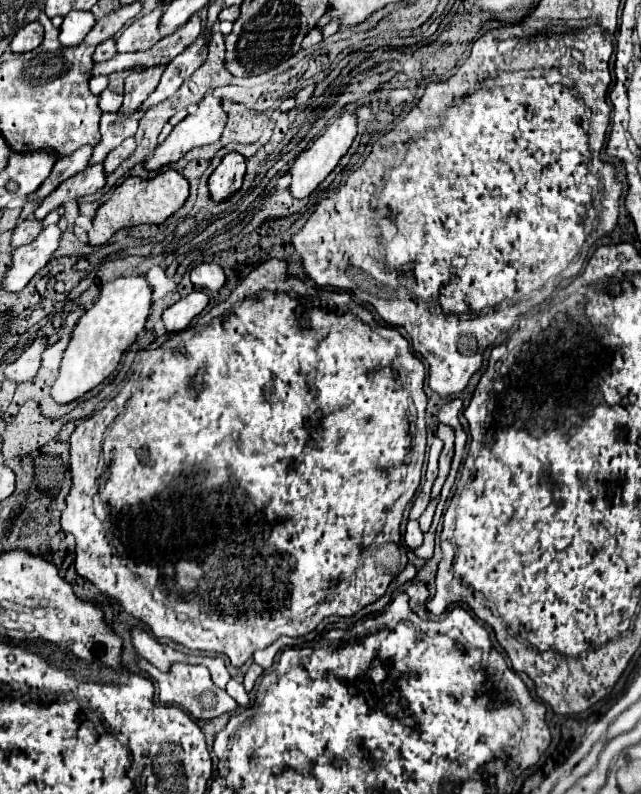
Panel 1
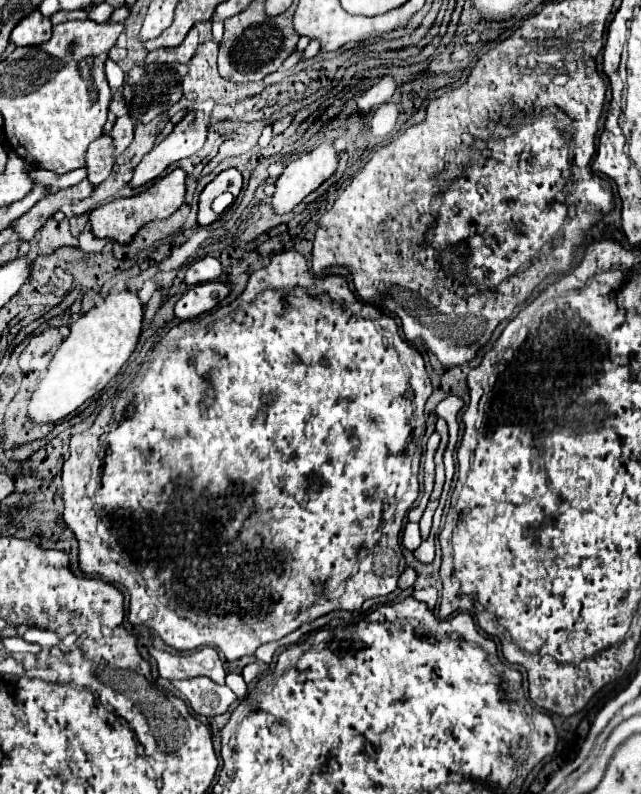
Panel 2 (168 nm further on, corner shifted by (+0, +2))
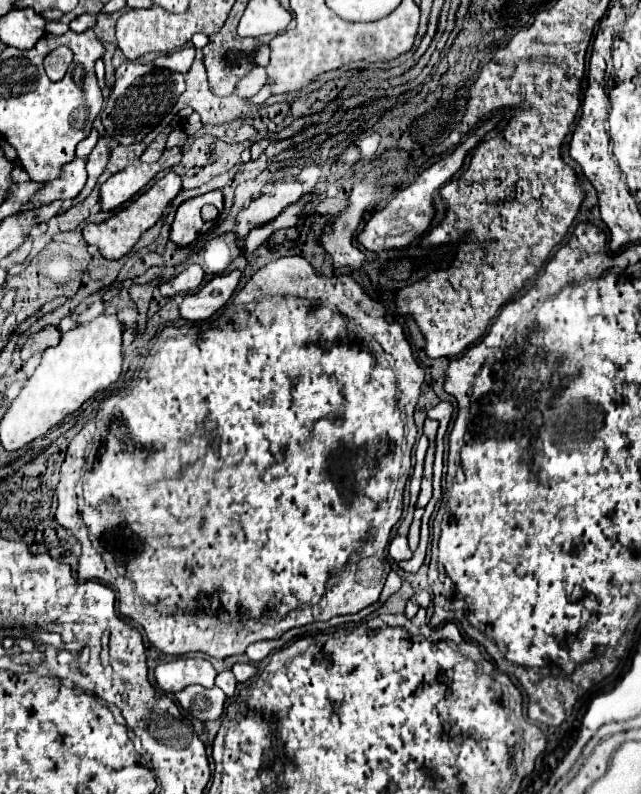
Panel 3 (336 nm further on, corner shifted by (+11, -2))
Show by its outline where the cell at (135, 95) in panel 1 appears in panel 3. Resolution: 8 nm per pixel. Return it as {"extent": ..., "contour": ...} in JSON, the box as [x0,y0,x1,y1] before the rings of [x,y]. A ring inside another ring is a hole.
{"extent":[73,134,109,204],"contour":[[[103,134],[103,136],[99,138],[97,146],[93,148],[93,152],[87,156],[87,172],[89,172],[89,180],[87,180],[87,184],[85,184],[83,192],[79,194],[79,198],[75,198],[75,200],[73,200],[73,204],[83,202],[83,198],[87,198],[87,196],[91,194],[91,190],[95,188],[97,178],[103,174],[103,170],[105,170],[105,166],[107,166],[107,162],[109,162],[109,148],[107,148],[107,140],[109,140],[109,138]]]}

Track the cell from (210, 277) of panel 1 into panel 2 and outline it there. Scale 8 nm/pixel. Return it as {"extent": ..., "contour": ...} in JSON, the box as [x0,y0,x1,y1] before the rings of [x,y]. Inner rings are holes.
{"extent":[184,256,222,286],"contour":[[[206,256],[206,258],[202,258],[202,260],[188,266],[184,282],[188,286],[196,286],[196,284],[202,284],[202,282],[212,282],[220,274],[222,274],[220,262],[216,258],[212,258],[212,256]]]}

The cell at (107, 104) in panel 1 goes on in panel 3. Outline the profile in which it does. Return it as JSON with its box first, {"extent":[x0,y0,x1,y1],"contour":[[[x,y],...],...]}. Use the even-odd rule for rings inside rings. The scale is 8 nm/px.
{"extent":[77,128,99,156],"contour":[[[93,128],[91,130],[91,134],[77,146],[77,156],[87,156],[93,148],[95,148],[95,144],[97,144],[97,140],[99,140],[99,132]]]}

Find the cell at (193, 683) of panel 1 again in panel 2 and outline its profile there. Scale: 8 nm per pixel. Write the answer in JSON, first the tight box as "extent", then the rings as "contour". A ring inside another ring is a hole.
{"extent":[172,676,236,716],"contour":[[[198,676],[190,680],[174,680],[172,684],[182,692],[190,706],[204,716],[224,714],[236,700],[236,694],[228,686],[218,686],[210,678]]]}

